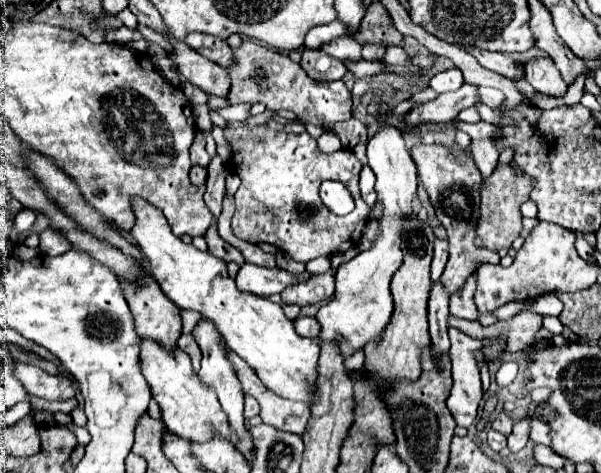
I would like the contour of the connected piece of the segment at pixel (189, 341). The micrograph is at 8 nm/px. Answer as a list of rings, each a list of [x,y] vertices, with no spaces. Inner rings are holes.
[[[182,334],[178,338],[178,348],[182,348],[190,356],[192,368],[194,368],[194,372],[198,372],[200,370],[200,358],[202,358],[202,354],[200,354],[200,348],[198,348],[196,338],[192,334]]]

